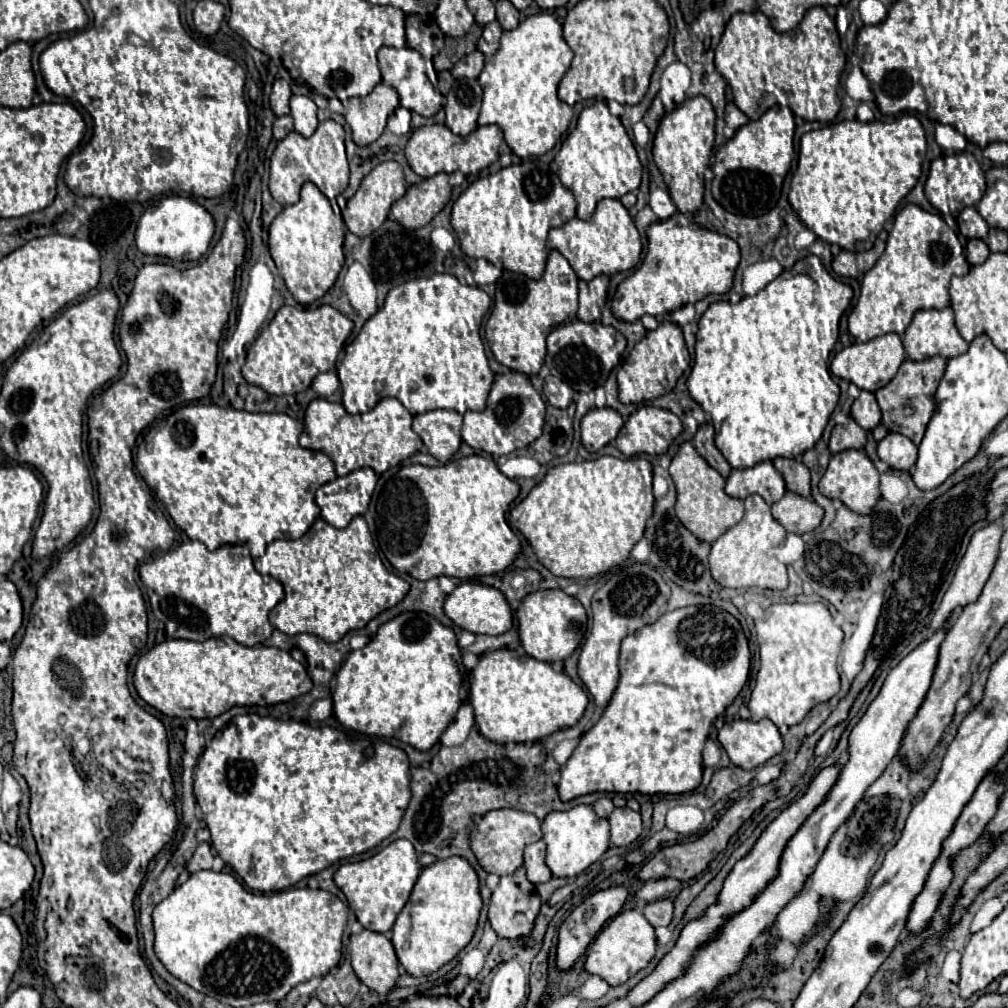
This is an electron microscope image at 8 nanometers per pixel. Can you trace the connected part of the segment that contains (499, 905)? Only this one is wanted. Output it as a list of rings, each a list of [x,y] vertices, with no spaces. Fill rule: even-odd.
[[[518,868],[512,874],[500,876],[498,886],[492,892],[490,908],[488,908],[488,920],[498,936],[502,938],[520,938],[524,934],[532,932],[532,922],[536,920],[536,914],[540,910],[540,896],[536,892],[536,886],[528,882],[526,870]]]

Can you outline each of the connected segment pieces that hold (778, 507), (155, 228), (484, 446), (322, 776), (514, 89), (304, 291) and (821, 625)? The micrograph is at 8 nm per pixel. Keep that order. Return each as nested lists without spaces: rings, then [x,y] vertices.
[[[788,490],[782,500],[772,504],[772,514],[788,532],[804,534],[812,532],[822,522],[824,510],[812,498],[804,498]]]
[[[168,196],[162,198],[156,206],[150,206],[136,228],[134,244],[142,254],[148,256],[164,256],[174,262],[198,260],[210,246],[214,234],[214,220],[212,216],[190,198],[182,196]]]
[[[522,372],[496,374],[488,396],[488,406],[482,412],[468,410],[464,414],[462,440],[474,450],[486,452],[490,456],[504,456],[540,438],[542,426],[544,426],[544,400],[534,390],[528,376]]]
[[[242,714],[232,718],[232,722],[220,730],[210,746],[202,752],[196,772],[194,772],[194,796],[198,806],[204,812],[204,822],[212,834],[212,846],[216,848],[218,856],[234,868],[234,872],[252,888],[260,892],[278,892],[284,888],[294,886],[298,880],[316,874],[330,864],[350,858],[356,854],[364,854],[372,848],[376,848],[384,838],[388,838],[398,826],[404,816],[404,810],[412,798],[410,792],[410,762],[402,748],[396,748],[388,742],[382,742],[378,738],[350,738],[342,730],[330,728],[330,726],[312,726],[308,722],[296,722],[296,720],[276,720],[268,716],[258,714]]]
[[[548,12],[528,16],[516,30],[506,30],[500,38],[498,52],[484,64],[478,76],[484,88],[478,124],[500,126],[506,144],[520,158],[540,156],[552,150],[572,120],[572,108],[558,100],[556,94],[572,56],[562,36],[562,26]]]
[[[312,182],[302,186],[298,204],[286,206],[274,218],[268,230],[270,254],[296,302],[312,304],[314,300],[322,298],[336,282],[344,266],[344,234],[346,230],[342,218],[334,214],[328,198]]]
[[[822,602],[772,604],[754,624],[760,646],[760,670],[748,702],[752,720],[770,718],[776,726],[794,726],[816,704],[828,702],[840,690],[836,660],[844,632],[834,624]]]

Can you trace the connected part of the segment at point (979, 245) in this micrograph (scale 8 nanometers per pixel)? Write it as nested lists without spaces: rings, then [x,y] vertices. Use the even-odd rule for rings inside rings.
[[[970,240],[968,246],[966,246],[966,258],[968,258],[968,262],[970,262],[972,266],[984,262],[984,260],[988,258],[988,254],[990,254],[990,250],[988,250],[988,246],[984,244],[984,240]]]

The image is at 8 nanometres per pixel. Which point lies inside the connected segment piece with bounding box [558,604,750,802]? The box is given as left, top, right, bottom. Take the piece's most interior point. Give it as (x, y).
(678, 675)

